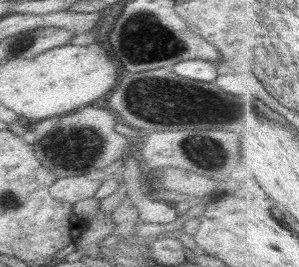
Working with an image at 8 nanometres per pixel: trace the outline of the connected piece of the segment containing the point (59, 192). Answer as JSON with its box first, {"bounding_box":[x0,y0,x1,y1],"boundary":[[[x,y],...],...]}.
{"bounding_box":[50,177,102,204],"boundary":[[[89,177],[59,178],[51,185],[50,195],[57,200],[74,204],[87,198],[93,198],[102,182],[99,179],[89,179]]]}

